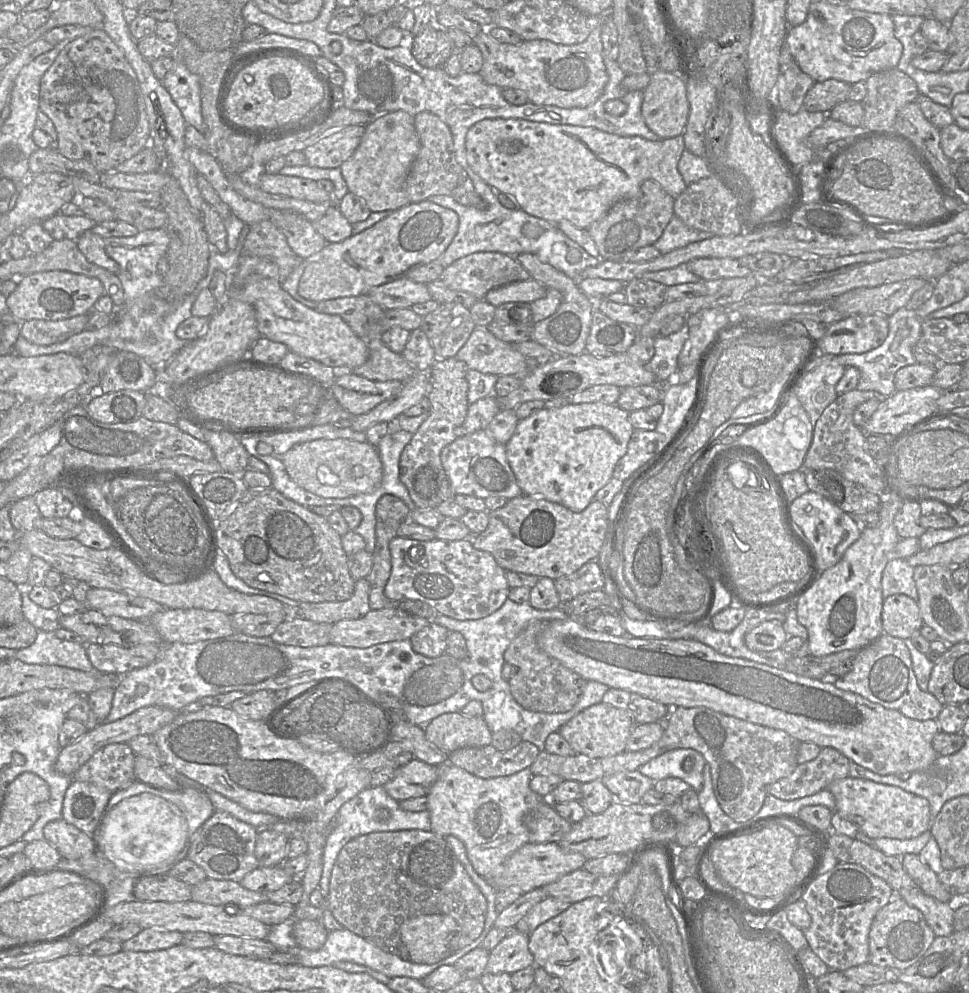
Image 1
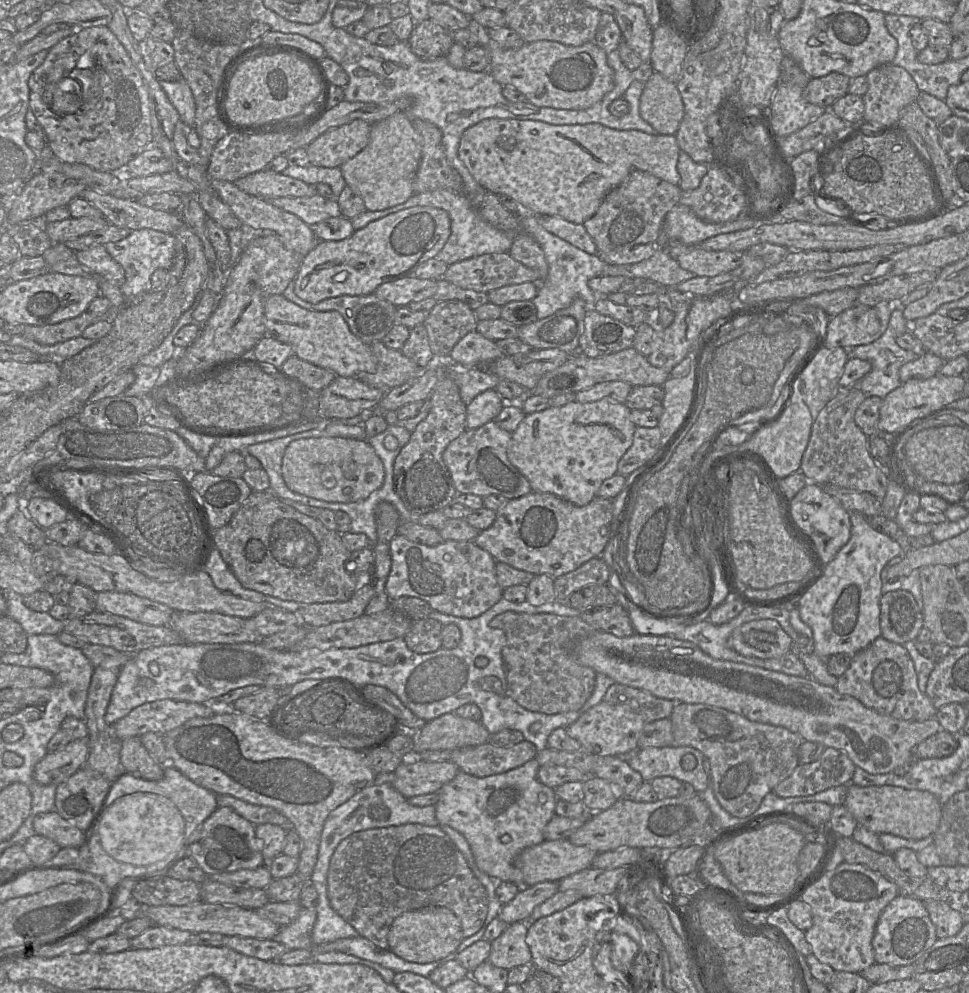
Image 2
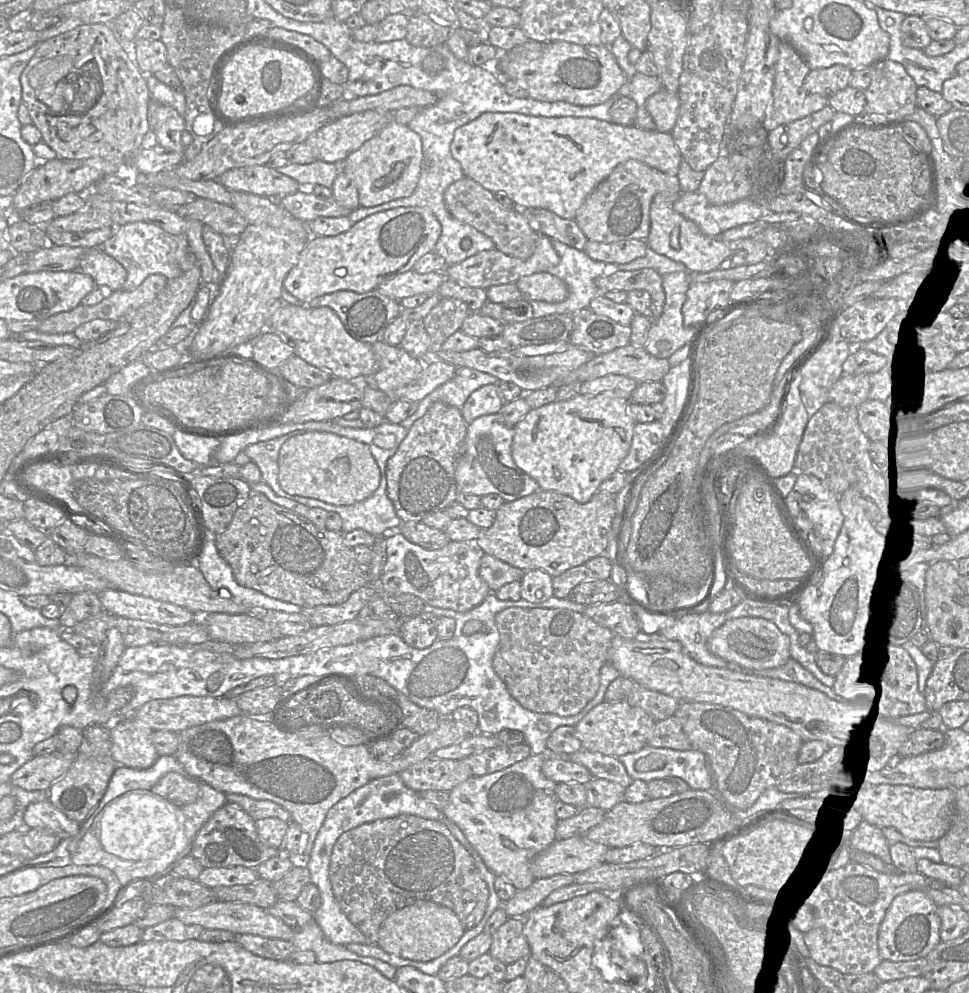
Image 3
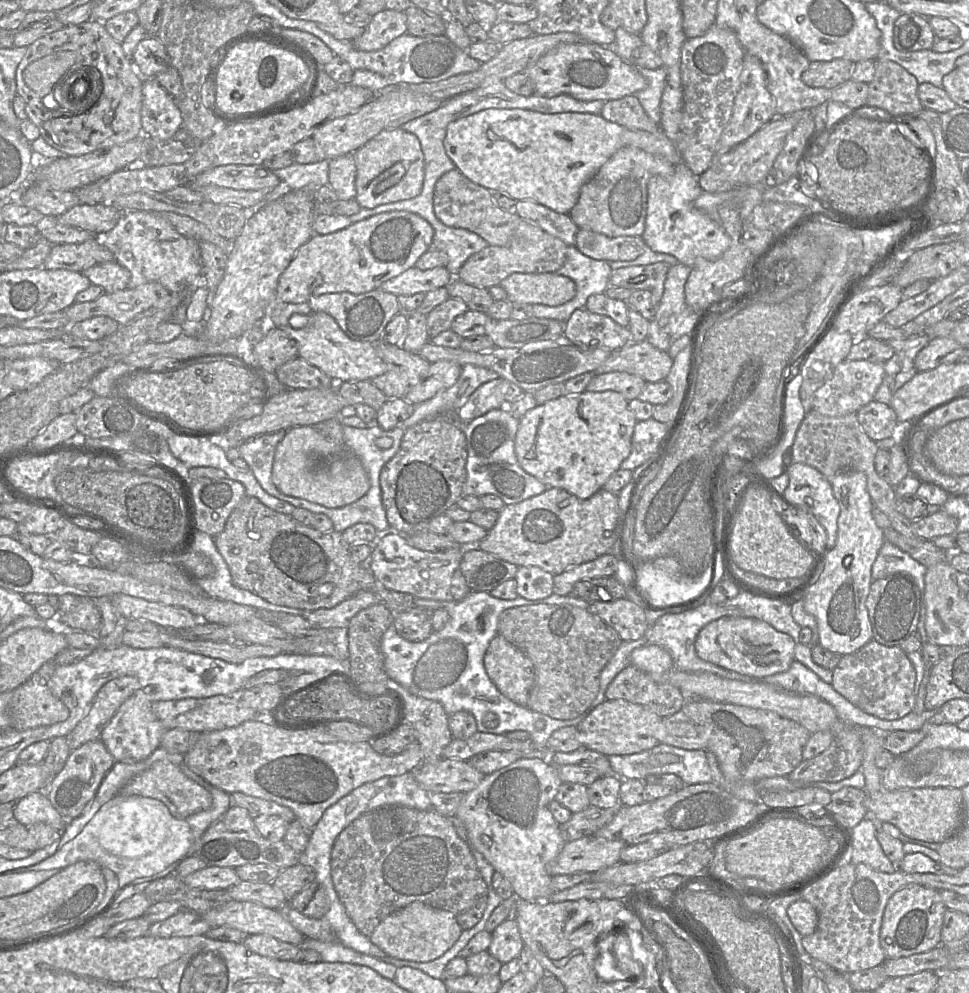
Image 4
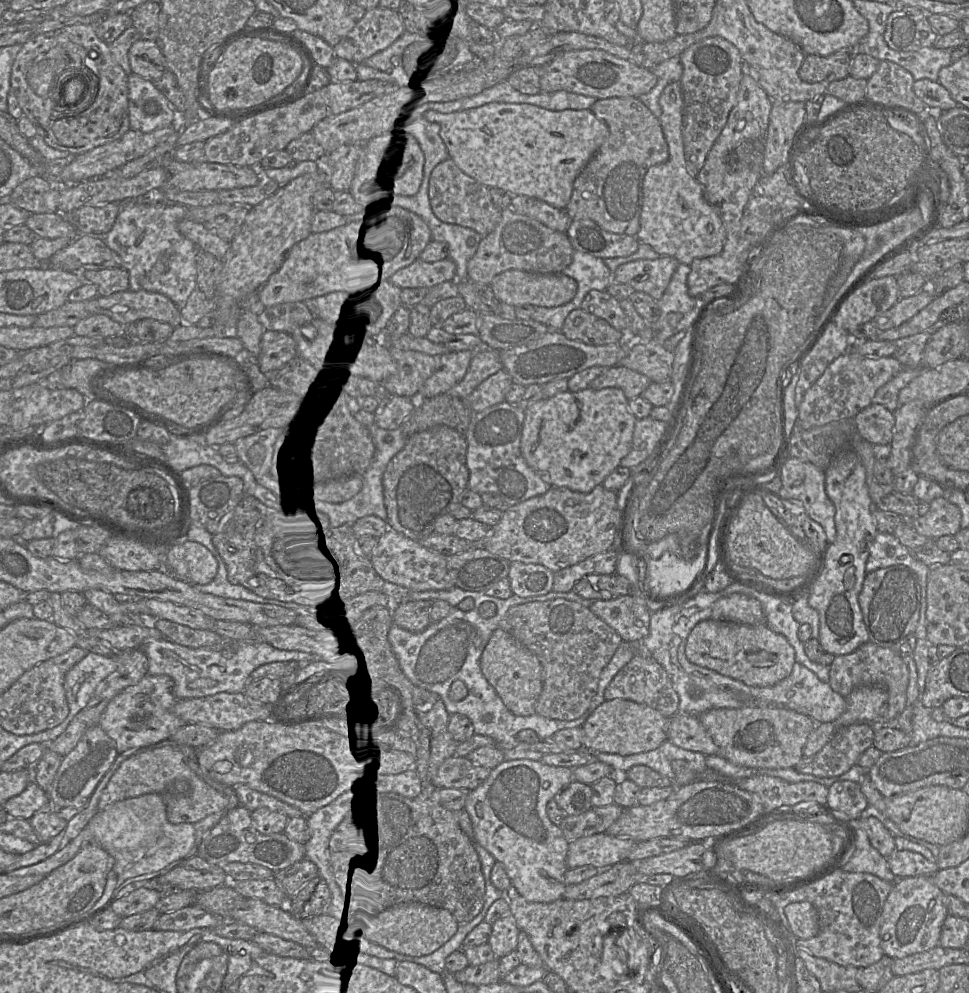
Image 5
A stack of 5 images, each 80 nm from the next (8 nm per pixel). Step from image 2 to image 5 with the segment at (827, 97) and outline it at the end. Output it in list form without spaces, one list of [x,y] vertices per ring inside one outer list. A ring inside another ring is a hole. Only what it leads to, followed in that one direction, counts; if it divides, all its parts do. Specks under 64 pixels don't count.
[[[838,51],[829,56],[806,55],[799,69],[799,77],[808,83],[833,82],[850,75],[852,55]]]

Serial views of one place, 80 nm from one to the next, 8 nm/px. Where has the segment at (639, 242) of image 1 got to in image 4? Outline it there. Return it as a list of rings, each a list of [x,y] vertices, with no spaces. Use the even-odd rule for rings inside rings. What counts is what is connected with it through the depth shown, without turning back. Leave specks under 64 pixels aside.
[[[635,147],[618,150],[581,188],[570,217],[583,228],[608,237],[639,236],[645,230],[647,185],[653,176],[672,176],[675,165]]]

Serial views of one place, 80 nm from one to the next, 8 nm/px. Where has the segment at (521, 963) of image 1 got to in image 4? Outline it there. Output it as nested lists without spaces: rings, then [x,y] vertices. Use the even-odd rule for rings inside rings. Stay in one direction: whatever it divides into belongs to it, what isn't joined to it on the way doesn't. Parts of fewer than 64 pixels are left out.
[[[513,917],[500,923],[492,934],[488,952],[502,964],[519,956],[524,943],[521,939],[518,924]]]

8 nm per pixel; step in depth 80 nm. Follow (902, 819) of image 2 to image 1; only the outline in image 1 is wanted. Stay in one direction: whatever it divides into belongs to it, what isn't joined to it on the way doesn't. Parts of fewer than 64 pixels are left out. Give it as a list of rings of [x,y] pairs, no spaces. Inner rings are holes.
[[[849,776],[833,781],[827,789],[834,795],[839,815],[856,824],[871,839],[906,840],[930,831],[932,817],[928,800],[900,787]]]

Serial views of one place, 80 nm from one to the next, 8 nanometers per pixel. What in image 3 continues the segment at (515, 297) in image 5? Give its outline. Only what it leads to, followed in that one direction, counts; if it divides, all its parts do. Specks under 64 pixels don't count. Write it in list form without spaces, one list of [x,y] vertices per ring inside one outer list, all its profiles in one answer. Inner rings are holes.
[[[548,272],[524,276],[515,282],[522,298],[547,303],[562,302],[568,297],[569,288],[560,278]]]

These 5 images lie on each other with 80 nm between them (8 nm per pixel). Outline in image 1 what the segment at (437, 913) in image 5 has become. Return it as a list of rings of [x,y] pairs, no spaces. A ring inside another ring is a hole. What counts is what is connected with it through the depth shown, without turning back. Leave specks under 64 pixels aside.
[[[432,914],[407,920],[401,926],[400,955],[417,964],[434,964],[450,956],[449,935],[457,931],[457,922],[449,915]]]

